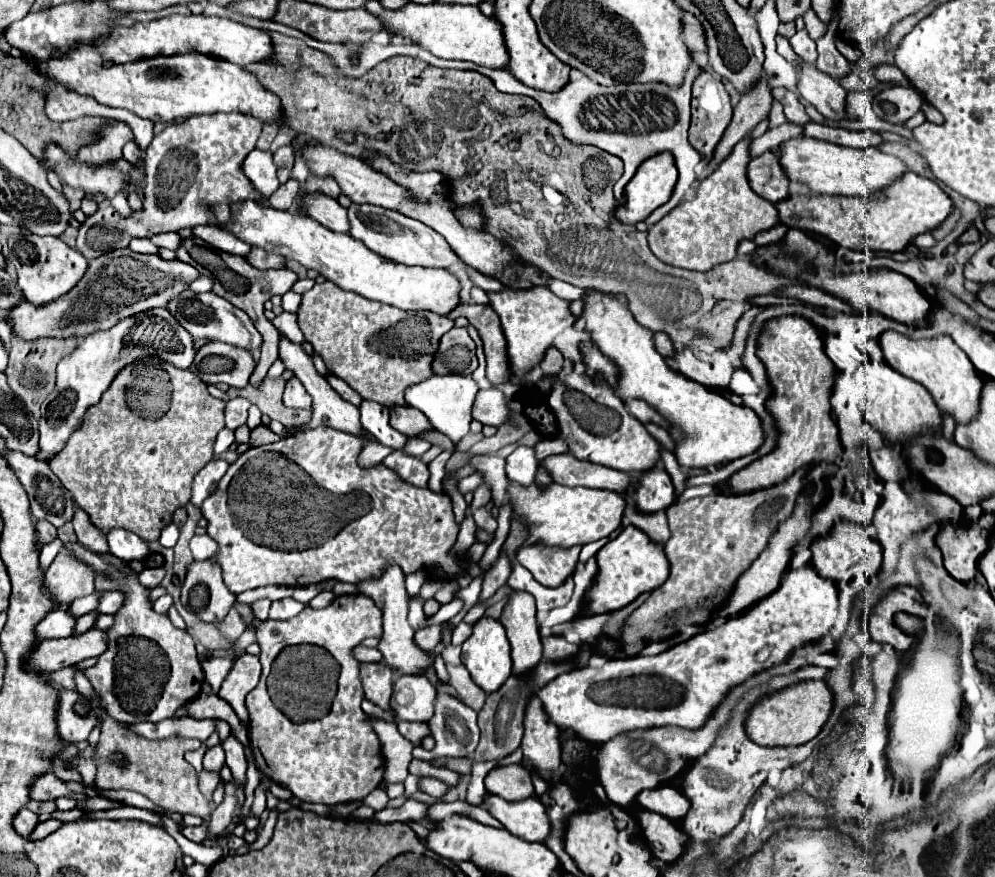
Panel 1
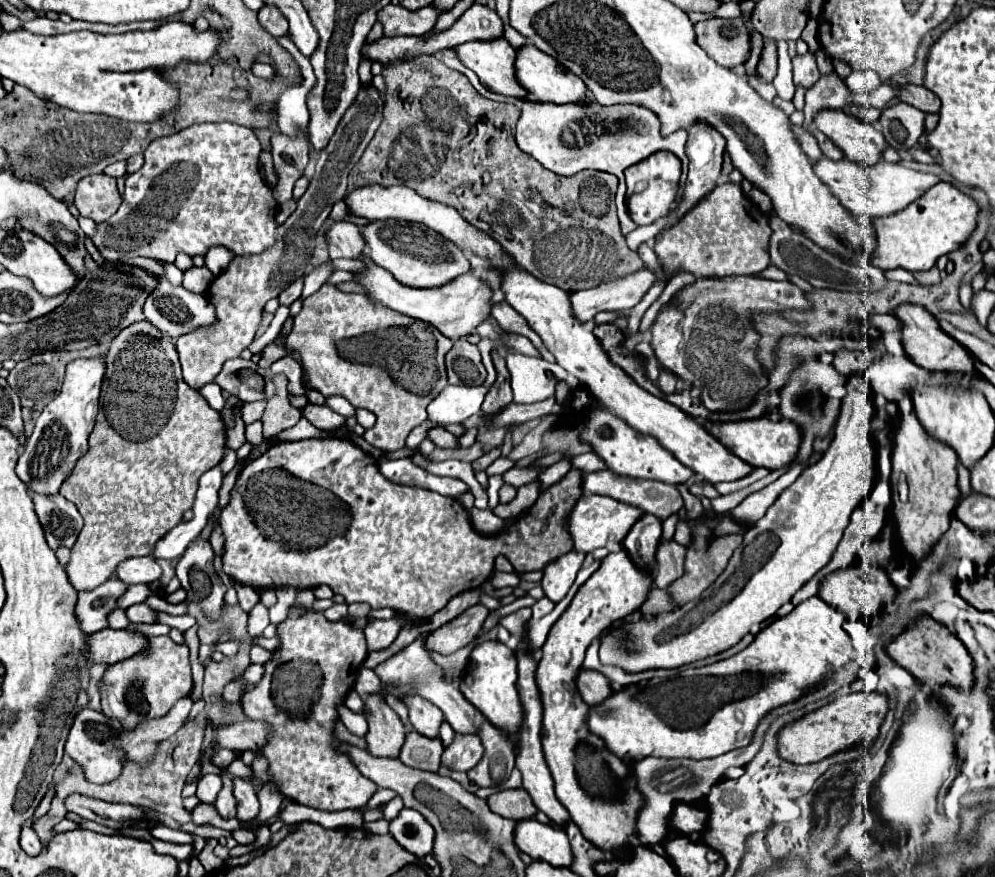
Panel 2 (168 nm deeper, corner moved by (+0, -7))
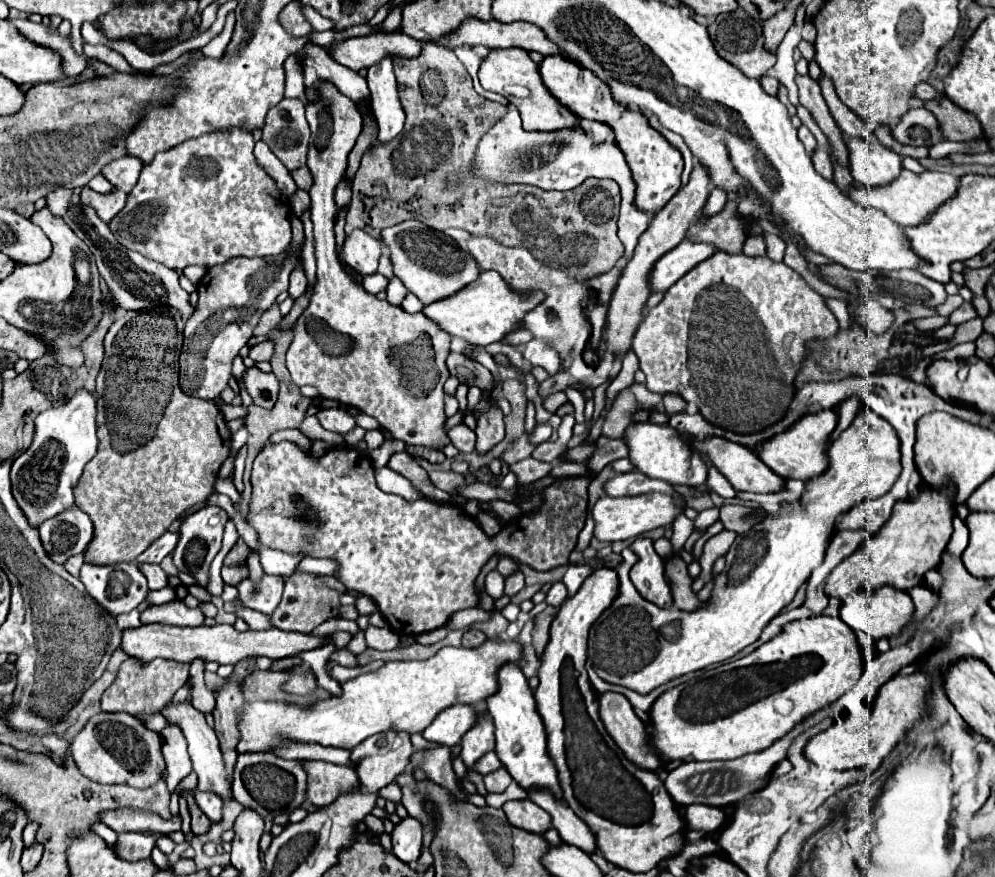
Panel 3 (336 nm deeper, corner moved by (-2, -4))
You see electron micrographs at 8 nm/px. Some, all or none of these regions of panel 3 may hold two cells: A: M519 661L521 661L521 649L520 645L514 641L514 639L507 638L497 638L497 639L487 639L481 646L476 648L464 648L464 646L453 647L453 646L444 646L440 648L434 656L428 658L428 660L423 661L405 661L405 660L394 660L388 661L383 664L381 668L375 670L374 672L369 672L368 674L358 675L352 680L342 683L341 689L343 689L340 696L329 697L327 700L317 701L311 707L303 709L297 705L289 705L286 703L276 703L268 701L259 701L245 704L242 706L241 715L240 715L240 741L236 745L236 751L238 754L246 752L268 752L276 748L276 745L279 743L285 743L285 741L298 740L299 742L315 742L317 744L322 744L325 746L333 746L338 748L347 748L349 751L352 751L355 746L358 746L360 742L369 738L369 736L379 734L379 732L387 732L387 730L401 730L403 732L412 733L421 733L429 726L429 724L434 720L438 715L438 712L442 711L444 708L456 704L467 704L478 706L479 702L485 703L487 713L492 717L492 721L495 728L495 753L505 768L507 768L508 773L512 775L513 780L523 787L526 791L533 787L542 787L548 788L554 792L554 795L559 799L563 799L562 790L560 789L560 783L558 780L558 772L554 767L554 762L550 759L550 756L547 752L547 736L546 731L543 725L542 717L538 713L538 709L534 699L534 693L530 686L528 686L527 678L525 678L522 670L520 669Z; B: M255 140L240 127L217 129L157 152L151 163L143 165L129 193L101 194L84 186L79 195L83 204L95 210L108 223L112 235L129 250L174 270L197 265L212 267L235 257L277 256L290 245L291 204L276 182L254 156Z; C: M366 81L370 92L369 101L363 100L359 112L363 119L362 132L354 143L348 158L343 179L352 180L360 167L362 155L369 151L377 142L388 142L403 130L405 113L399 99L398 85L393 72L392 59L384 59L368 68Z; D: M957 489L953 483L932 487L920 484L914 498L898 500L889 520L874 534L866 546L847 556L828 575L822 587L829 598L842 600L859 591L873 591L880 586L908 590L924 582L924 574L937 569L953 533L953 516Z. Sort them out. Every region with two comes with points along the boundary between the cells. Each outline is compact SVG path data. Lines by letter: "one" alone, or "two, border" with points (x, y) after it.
A: two, border (518, 663), (506, 661), (496, 670), (496, 689), (482, 701)
B: two, border (128, 193), (124, 205), (108, 223)
C: two, border (369, 100), (371, 112), (378, 129), (377, 141)
D: one

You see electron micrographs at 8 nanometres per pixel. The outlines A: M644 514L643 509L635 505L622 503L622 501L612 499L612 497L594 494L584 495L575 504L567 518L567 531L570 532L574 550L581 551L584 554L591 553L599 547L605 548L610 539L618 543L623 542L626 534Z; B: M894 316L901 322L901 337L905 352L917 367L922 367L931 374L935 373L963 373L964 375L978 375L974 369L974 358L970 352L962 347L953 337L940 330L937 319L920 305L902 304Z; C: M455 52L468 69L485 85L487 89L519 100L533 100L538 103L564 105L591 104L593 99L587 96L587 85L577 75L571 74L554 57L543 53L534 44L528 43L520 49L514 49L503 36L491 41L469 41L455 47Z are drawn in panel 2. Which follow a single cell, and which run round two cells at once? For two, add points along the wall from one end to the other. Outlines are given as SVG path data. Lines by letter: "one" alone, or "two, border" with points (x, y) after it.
A: one
B: one
C: two, border (517, 50), (514, 61), (515, 77), (526, 91), (528, 98)

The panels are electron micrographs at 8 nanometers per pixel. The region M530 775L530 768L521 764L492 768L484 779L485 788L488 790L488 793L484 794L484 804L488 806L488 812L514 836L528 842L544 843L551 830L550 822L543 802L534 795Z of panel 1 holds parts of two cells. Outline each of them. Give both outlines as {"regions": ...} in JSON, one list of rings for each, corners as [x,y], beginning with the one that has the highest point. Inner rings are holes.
{"regions":[[[[521,764],[496,766],[488,772],[484,784],[488,793],[515,802],[534,795],[531,770]]],[[[484,794],[484,804],[488,812],[501,822],[514,836],[528,842],[544,843],[548,837],[550,822],[543,802],[535,795],[510,802],[494,794]]]]}

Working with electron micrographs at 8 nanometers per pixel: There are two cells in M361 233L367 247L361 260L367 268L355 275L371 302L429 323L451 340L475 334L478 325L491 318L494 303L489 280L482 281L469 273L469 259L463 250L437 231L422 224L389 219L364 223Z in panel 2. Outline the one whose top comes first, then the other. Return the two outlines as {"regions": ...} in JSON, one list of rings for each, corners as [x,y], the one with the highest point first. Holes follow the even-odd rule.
{"regions":[[[[396,219],[378,220],[364,223],[361,233],[366,242],[366,255],[406,287],[443,287],[470,271],[469,259],[460,247],[422,224]]],[[[363,255],[361,260],[367,268],[355,275],[359,279],[359,285],[367,291],[367,298],[370,298],[371,302],[380,303],[382,306],[390,307],[391,310],[408,315],[412,319],[429,323],[448,339],[465,339],[465,337],[475,334],[480,323],[491,318],[490,312],[494,303],[489,280],[482,281],[468,272],[465,275],[459,275],[457,279],[443,287],[412,288],[398,283],[398,280],[394,279],[389,271],[378,267],[369,256]]]]}

